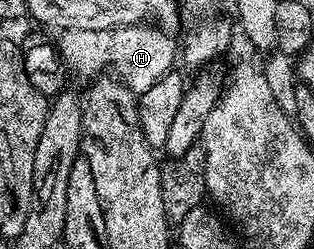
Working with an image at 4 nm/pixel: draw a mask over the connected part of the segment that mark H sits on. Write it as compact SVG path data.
M150 22L129 24L126 28L112 30L65 29L56 40L56 47L67 69L78 76L98 78L105 68L111 68L113 75L127 84L135 94L152 90L160 78L172 71L176 64L176 44L169 31Z

